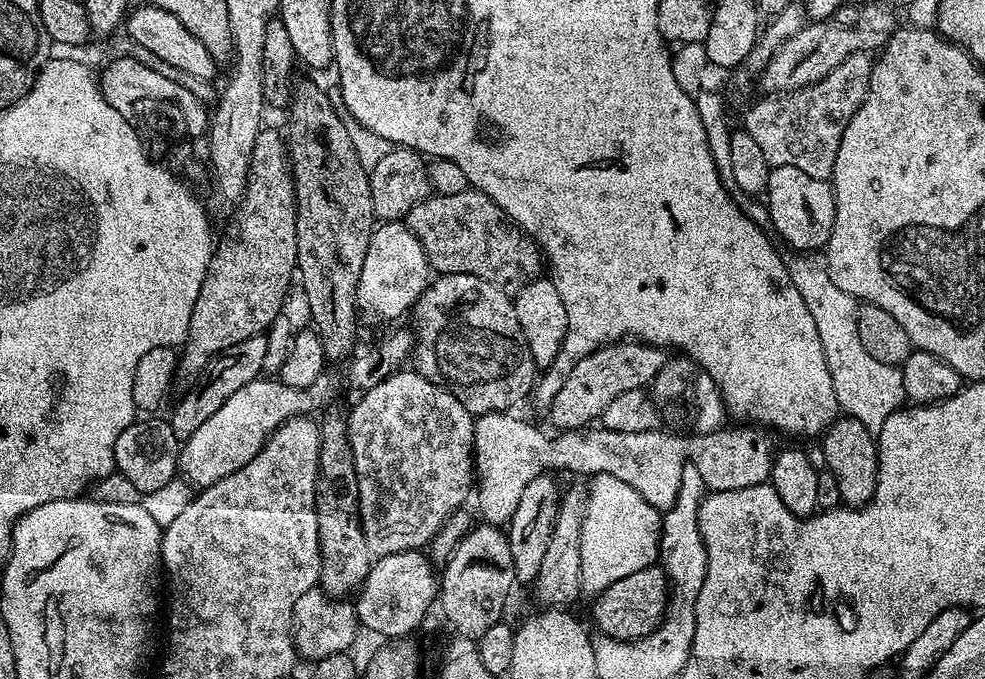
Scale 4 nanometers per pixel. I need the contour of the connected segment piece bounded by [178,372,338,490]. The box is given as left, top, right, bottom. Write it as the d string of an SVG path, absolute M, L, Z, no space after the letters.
M328 372L319 375L306 388L286 386L278 378L264 379L257 378L242 386L209 421L202 422L194 434L183 441L178 468L188 484L203 490L246 466L260 453L278 426L295 416L310 416L324 406L331 407L338 392L338 382Z

